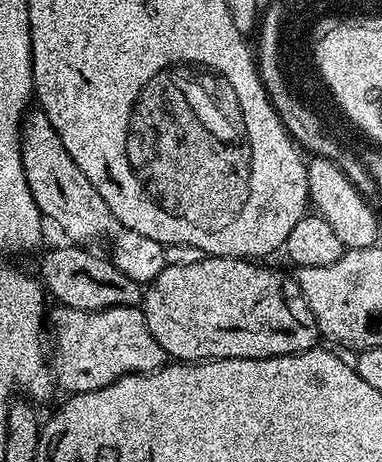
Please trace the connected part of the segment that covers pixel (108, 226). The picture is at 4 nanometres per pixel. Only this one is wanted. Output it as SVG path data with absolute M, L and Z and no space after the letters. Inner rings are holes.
M32 110L25 115L22 121L20 153L22 154L26 182L30 186L30 192L34 194L34 202L38 206L41 217L48 222L53 220L72 239L69 241L80 246L92 246L95 240L105 240L112 247L110 259L114 267L122 270L122 274L134 278L141 286L147 285L163 270L166 266L165 245L156 244L154 238L146 238L146 234L138 234L134 230L122 226L122 222L118 222L118 218L114 218L110 206L106 206L106 198L102 198L102 194L98 194L98 190L94 190L94 182L90 182L90 178L86 178L86 174L82 174L82 170L78 170L78 162L74 162L74 158L70 158L70 154L66 154L66 146L62 146L62 138L58 138L58 130L54 130L54 126L50 126L50 118L46 118L44 112Z

